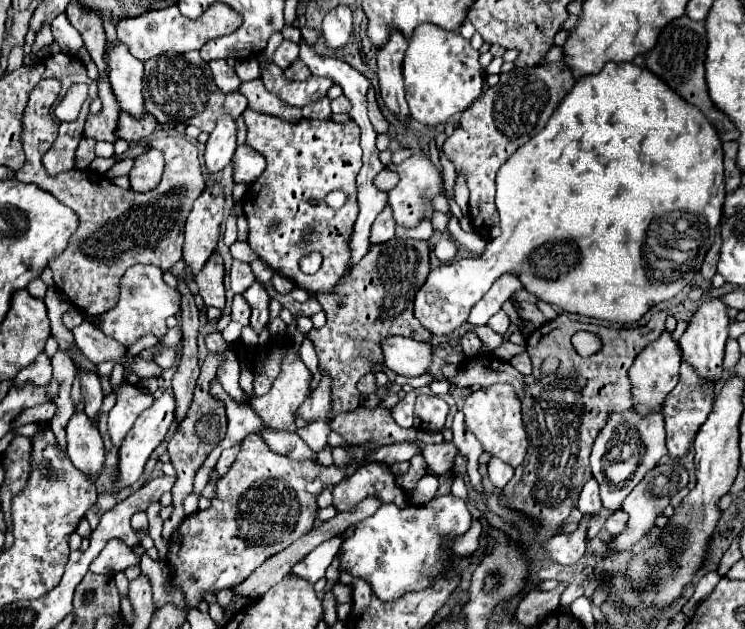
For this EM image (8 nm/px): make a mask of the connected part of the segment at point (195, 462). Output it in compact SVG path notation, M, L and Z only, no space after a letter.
M209 353L205 363L201 365L201 375L199 375L199 381L197 381L197 389L195 389L195 395L193 395L193 403L187 411L187 417L185 421L177 427L173 439L169 441L169 457L171 457L171 463L177 471L177 481L171 489L173 493L173 505L175 505L175 511L173 515L163 523L163 539L169 539L171 533L177 529L177 525L185 519L185 513L183 513L183 499L189 495L189 483L193 481L197 469L203 465L203 461L207 459L207 455L225 439L225 433L227 433L227 415L225 415L225 403L221 399L215 399L211 395L211 381L215 379L217 375L217 369L219 365L225 361L225 353Z

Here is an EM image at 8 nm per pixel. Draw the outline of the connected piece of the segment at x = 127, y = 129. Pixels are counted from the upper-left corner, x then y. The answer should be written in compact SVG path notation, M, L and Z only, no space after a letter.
M121 113L117 135L123 137L125 141L129 141L129 143L139 143L141 139L149 137L155 131L155 123L157 121L153 119L153 115L145 117L145 121L133 121L133 117L125 117Z

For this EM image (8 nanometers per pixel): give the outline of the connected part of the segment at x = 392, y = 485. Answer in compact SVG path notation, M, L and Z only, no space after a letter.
M381 461L363 463L349 479L333 487L333 507L339 513L355 509L367 497L377 497L381 503L395 503L399 509L409 505L407 493L397 485L397 477Z

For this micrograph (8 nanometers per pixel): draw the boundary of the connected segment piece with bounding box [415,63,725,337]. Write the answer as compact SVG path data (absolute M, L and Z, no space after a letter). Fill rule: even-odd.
M607 63L603 71L597 75L583 75L575 81L573 89L563 97L551 119L547 121L545 129L539 131L533 139L529 139L523 147L519 147L507 161L501 165L497 173L497 211L501 217L501 237L487 243L483 259L459 259L453 263L445 263L437 269L433 269L425 281L425 285L417 291L415 297L415 317L419 323L435 337L445 337L457 331L469 317L473 305L489 291L491 283L501 277L503 273L515 273L523 287L537 295L541 301L553 303L561 307L563 311L611 321L611 323L635 323L639 321L653 305L667 301L675 297L689 281L691 277L701 269L703 255L707 247L713 243L717 227L721 223L723 213L723 199L725 199L725 167L723 167L723 141L717 133L717 129L709 123L709 119L685 101L679 93L675 93L661 77L651 73L647 67L639 67L633 63L619 65L619 63ZM659 245L673 247L685 251L685 255L659 255Z

